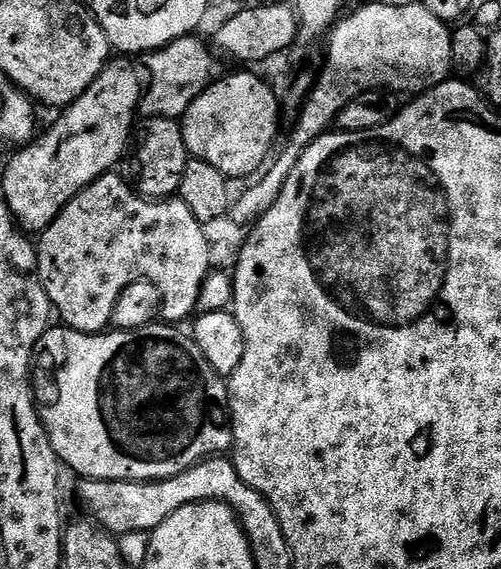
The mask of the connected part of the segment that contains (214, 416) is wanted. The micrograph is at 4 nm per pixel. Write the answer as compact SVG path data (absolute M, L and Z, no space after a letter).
M155 321L149 327L141 327L135 331L110 329L97 335L85 335L83 331L74 331L65 325L51 326L42 334L38 346L34 348L32 390L34 405L48 433L52 449L65 466L67 463L76 474L82 475L78 477L86 481L99 479L105 483L155 483L184 473L202 459L225 456L234 446L234 428L230 421L230 393L227 380L218 375L216 369L208 365L208 361L204 361L204 353L200 353L200 349L187 332L185 335L182 329L162 321Z

